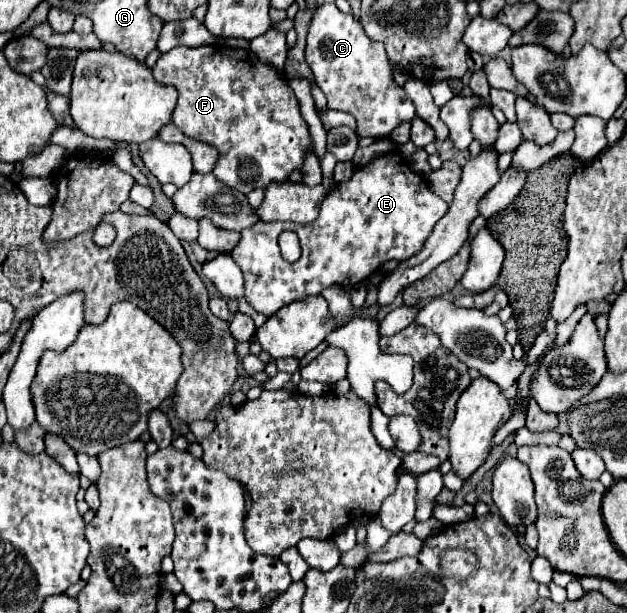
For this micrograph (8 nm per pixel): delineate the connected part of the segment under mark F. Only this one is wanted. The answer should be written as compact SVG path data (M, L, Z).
M177 46L159 56L153 66L153 76L159 84L175 86L179 92L171 122L187 136L211 144L219 150L219 162L213 174L227 186L249 194L251 190L265 190L271 182L287 182L293 170L303 168L303 160L313 152L313 140L307 122L299 114L299 104L287 82L261 82L265 70L261 66L229 66L229 48L223 46Z

